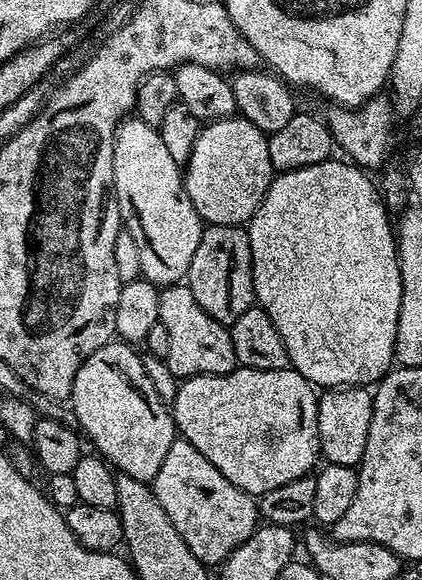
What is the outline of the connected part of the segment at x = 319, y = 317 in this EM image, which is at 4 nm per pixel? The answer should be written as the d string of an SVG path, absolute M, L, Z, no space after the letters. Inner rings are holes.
M331 157L317 163L316 165L308 165L304 169L296 169L295 171L283 171L275 174L274 178L270 181L270 188L264 197L262 204L256 209L256 213L251 217L248 224L250 233L250 252L252 253L252 273L254 274L254 297L257 306L264 309L264 313L268 313L268 317L272 317L272 325L276 325L276 330L280 332L280 338L284 340L284 349L288 349L288 357L290 358L290 367L298 371L307 379L309 383L313 383L315 388L329 389L332 387L365 387L369 388L371 385L377 384L378 380L391 370L392 364L395 362L394 346L396 345L396 329L400 321L400 305L402 304L402 264L398 261L398 244L396 242L396 231L392 226L392 219L390 223L390 215L388 212L387 204L384 202L384 195L381 191L378 192L374 188L374 183L369 179L367 172L363 168L349 162L343 161L338 157Z

